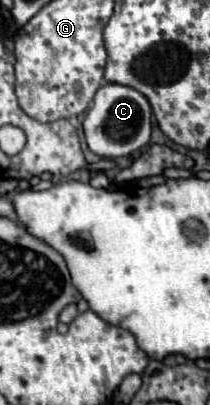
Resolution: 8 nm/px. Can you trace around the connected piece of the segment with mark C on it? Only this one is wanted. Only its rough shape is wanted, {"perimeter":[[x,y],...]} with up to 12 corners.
{"perimeter":[[103,84],[83,120],[101,158],[127,156],[151,138],[149,100]]}

